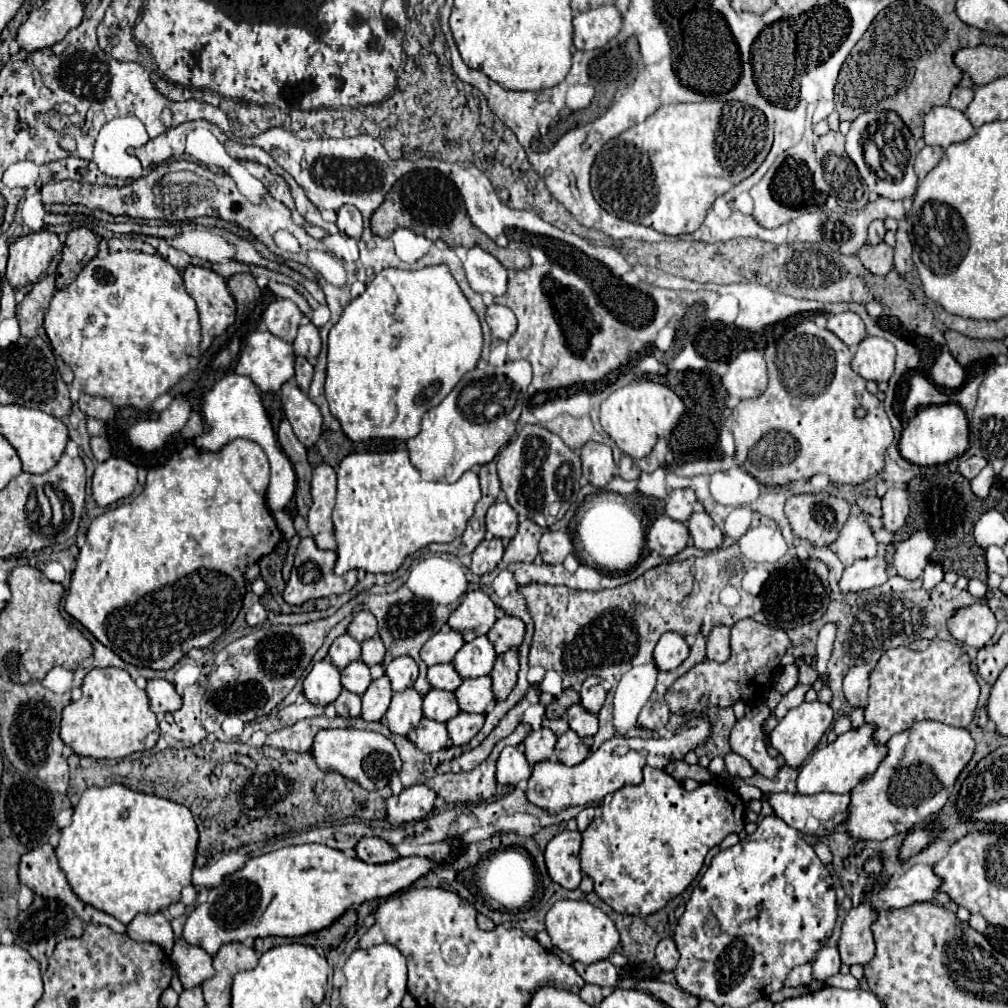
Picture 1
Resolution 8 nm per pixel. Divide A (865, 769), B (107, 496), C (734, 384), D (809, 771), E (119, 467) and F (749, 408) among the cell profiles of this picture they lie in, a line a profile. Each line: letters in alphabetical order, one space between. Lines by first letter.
A D
B E
C
F

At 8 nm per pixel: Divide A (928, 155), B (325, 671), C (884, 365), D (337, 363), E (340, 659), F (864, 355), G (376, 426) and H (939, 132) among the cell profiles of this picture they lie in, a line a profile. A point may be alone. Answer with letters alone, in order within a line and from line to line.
A
B
C F
D G
E
H

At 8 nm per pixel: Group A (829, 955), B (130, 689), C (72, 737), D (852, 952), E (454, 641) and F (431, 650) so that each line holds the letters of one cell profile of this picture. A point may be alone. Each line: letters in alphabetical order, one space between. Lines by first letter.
A
B C
D
E F

